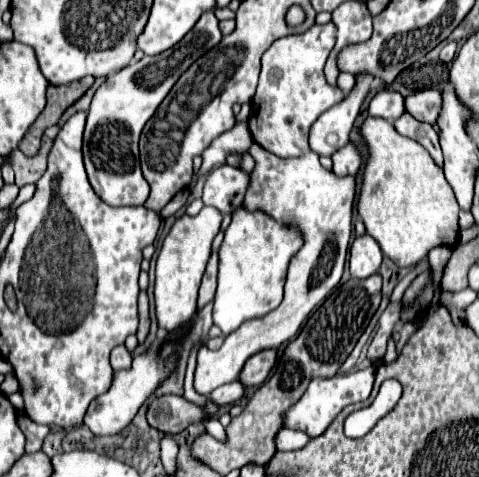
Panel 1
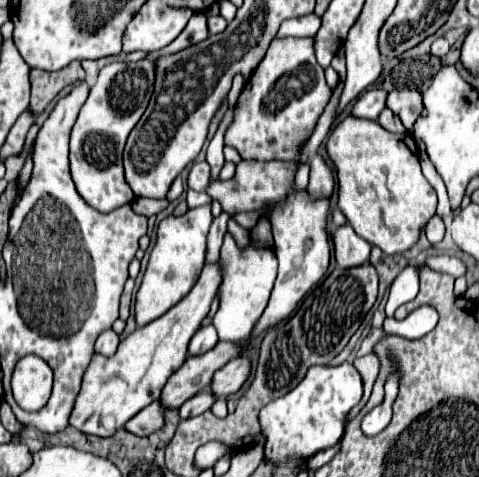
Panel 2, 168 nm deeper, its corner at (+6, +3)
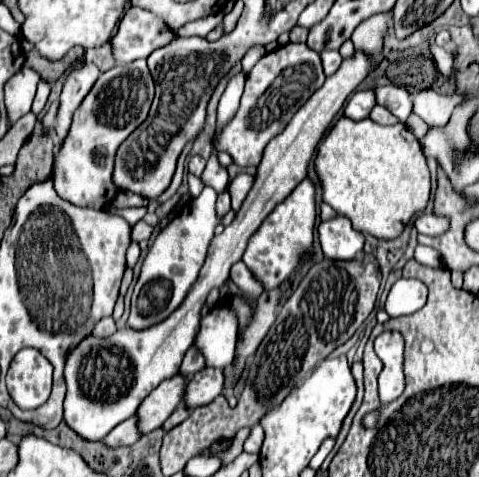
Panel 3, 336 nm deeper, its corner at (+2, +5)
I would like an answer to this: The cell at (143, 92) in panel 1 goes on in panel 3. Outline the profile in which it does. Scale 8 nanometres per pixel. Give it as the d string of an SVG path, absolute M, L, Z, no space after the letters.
M146 59L116 65L98 77L92 91L74 113L70 133L54 157L54 189L62 199L90 209L106 209L112 203L118 193L118 187L112 181L116 151L146 119L152 99L154 83L148 77Z

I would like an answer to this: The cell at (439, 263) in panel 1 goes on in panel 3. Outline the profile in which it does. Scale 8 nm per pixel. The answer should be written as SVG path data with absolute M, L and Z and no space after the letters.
M418 215L414 225L416 225L418 233L436 237L436 235L442 235L448 229L448 219L446 217L438 217L438 215Z

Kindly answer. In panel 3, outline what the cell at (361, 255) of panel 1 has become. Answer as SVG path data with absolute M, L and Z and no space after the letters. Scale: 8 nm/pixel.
M338 215L330 221L322 221L318 227L322 251L330 259L350 261L364 249L364 235L352 229L350 219Z

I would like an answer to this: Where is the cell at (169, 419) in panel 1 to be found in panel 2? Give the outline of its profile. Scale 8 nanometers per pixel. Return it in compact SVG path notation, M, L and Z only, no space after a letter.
M158 401L150 403L146 409L142 409L142 413L136 413L126 425L124 429L128 433L134 433L138 437L146 437L154 431L158 431L162 427L164 419L162 419L162 407Z

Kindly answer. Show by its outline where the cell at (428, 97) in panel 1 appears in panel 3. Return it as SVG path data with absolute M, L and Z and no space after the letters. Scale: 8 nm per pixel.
M398 85L376 87L376 99L378 99L378 105L386 107L402 123L406 123L408 117L412 115L412 95L404 87L398 87Z

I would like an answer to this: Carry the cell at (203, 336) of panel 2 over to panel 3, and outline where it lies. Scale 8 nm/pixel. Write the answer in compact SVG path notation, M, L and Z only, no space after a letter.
M192 345L192 347L186 351L186 357L184 357L182 367L180 367L180 373L182 373L182 375L194 375L194 373L198 373L198 371L204 369L204 367L206 367L206 361L204 361L200 349L198 349L196 345Z

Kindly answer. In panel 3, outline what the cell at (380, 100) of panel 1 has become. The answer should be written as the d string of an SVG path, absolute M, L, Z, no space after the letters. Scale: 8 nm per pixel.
M372 89L368 91L356 91L348 103L346 103L346 109L344 109L344 115L350 117L350 119L366 119L372 111L372 107L376 105L376 95Z

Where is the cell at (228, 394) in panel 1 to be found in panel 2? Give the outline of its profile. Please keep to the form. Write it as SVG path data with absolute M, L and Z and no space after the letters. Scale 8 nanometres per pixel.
M204 389L202 393L196 393L192 399L188 399L188 401L178 409L180 419L188 419L188 417L192 417L192 415L200 415L200 413L204 413L206 409L210 409L212 403L214 403L214 397L210 397L210 391Z

